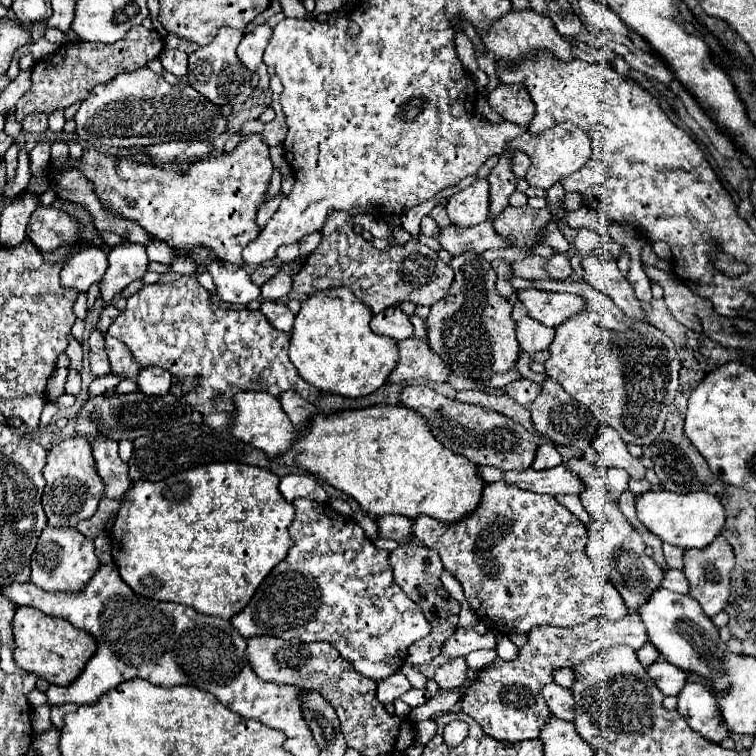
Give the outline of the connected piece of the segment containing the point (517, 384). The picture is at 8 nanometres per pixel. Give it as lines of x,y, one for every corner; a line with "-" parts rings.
529,379
513,381
513,383
509,383
509,385
505,387
505,393
507,393
509,397
513,397
519,405
527,405
527,407
535,401
535,397
539,395
539,391
541,391
541,385
529,381

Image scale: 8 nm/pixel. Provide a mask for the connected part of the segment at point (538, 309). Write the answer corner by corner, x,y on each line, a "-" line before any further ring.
539,289
519,291
517,299
527,309
529,317
547,327
561,325
563,321
567,321
571,315
577,315
585,307
585,301
579,295
539,291

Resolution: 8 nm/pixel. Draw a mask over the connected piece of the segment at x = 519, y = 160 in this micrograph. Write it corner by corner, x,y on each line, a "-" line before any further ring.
517,151
517,153
515,153
515,157
513,157
513,165
511,165
511,171
513,171
513,175
517,175
517,177
525,177
525,173
527,173
529,165
531,165
529,157
527,157
525,153

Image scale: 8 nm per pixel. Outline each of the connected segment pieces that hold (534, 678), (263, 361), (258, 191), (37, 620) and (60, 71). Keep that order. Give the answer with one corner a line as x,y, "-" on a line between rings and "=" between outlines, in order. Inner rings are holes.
627,613
619,621
609,621
600,617
567,629
539,625
531,629
527,637
527,643
519,649
513,661
503,661
497,657
491,665
481,669
461,699
463,713
473,717
489,737
503,743
519,743
525,739
539,737
543,723
547,723
547,719
551,717
541,689
553,681
555,669
573,669
591,655
617,645
629,645
635,651
639,651
647,643
647,629
639,615
=
183,275
175,283
143,285
127,299
125,311
113,321
109,333
131,349
141,367
159,365
169,371
173,385
187,377
201,377
184,398
215,431
233,427
233,395
239,391
263,391
277,399
285,391
295,391
311,405
321,399
321,391
305,383
289,361
289,333
275,331
261,311
217,307
193,275
=
247,135
243,143
239,143
231,153
225,153
221,157
195,159
191,161
187,171
165,169
153,163
137,163
131,159
119,159
91,147
83,149
83,157
79,161
73,161
69,157
63,169
79,169
85,175
85,179
93,185
93,191
99,197
105,211
111,211
113,215
141,225
153,239
165,241
179,257
187,257
195,247
209,247
215,251
217,259
235,263
239,267
245,265
241,257
243,247
247,247
247,243
251,243
255,235
259,235
261,227
255,223
257,211
267,197
267,187
271,183
273,173
269,147
261,141
259,135
-
127,199
133,199
137,205
131,207
=
17,607
13,617
13,633
15,633
15,661
29,673
47,679
51,685
69,685
83,673
87,661
97,651
95,639
83,631
67,623
65,619
55,619
33,607
=
143,25
133,27
121,41
113,45
103,43
65,43
55,55
39,61
33,67
31,89
17,103
17,119
31,113
51,113
57,109
67,109
69,105
87,99
91,89
99,83
109,83
115,75
125,71
135,71
145,67
147,61
159,57
163,51
163,37
155,29
145,29

